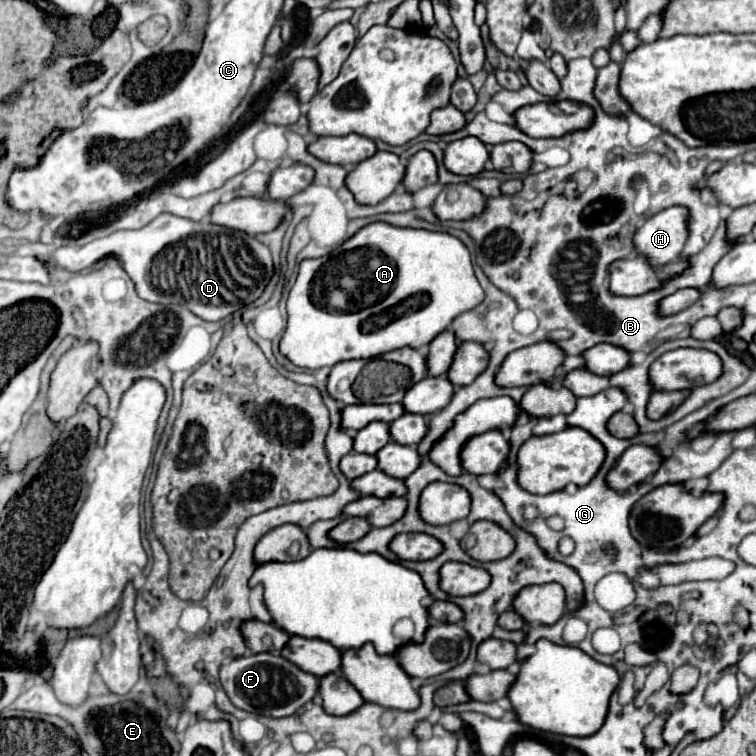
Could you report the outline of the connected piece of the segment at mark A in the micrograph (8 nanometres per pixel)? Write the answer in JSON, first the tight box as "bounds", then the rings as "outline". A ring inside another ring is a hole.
{"bounds":[280,223,484,369],"outline":[[[370,223],[342,243],[328,265],[326,257],[304,259],[300,263],[296,283],[286,301],[288,327],[280,339],[280,353],[298,367],[320,369],[334,367],[348,359],[372,359],[402,347],[420,349],[442,333],[454,317],[478,307],[482,301],[484,291],[474,275],[470,251],[458,237],[426,229],[402,229],[388,223]],[[428,293],[430,299],[406,299]]]}

